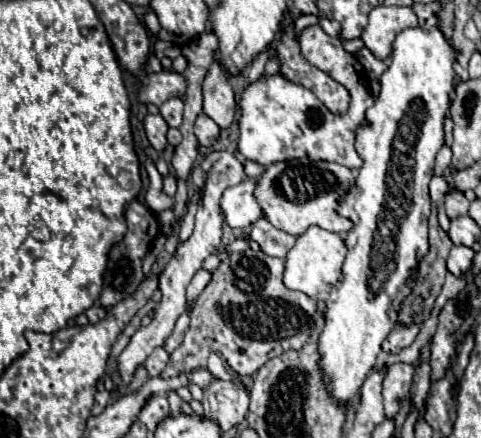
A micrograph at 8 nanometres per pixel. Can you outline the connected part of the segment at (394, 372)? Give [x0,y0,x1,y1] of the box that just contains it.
[382,363,416,419]

